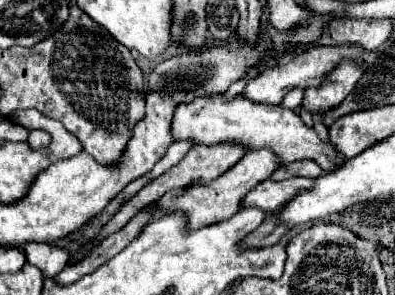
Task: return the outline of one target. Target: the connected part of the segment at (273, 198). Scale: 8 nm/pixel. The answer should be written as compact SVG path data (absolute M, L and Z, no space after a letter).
M293 177L285 181L265 179L243 197L241 207L259 207L261 211L269 213L273 211L273 207L281 207L281 203L285 203L285 199L289 199L289 195L297 191L297 187L309 187L309 179L305 177Z

